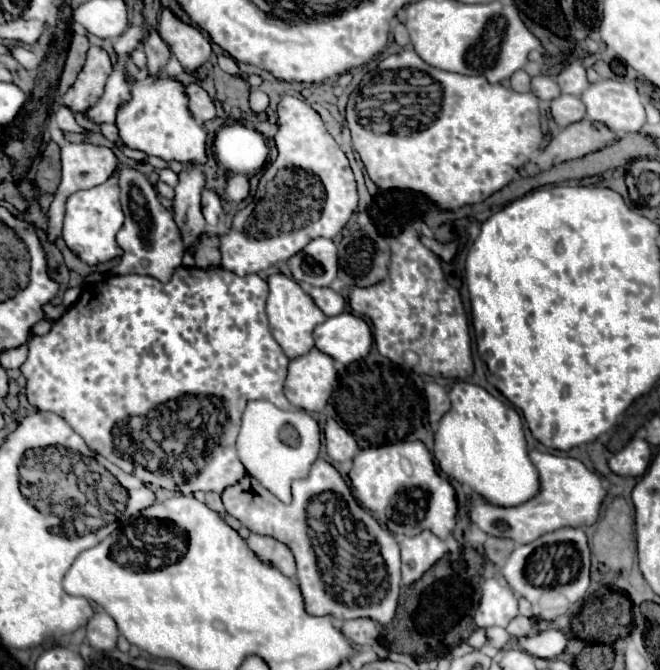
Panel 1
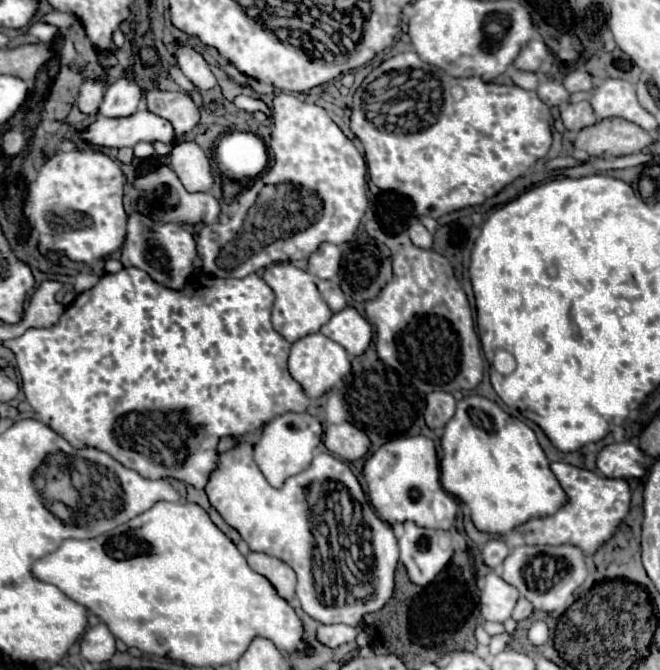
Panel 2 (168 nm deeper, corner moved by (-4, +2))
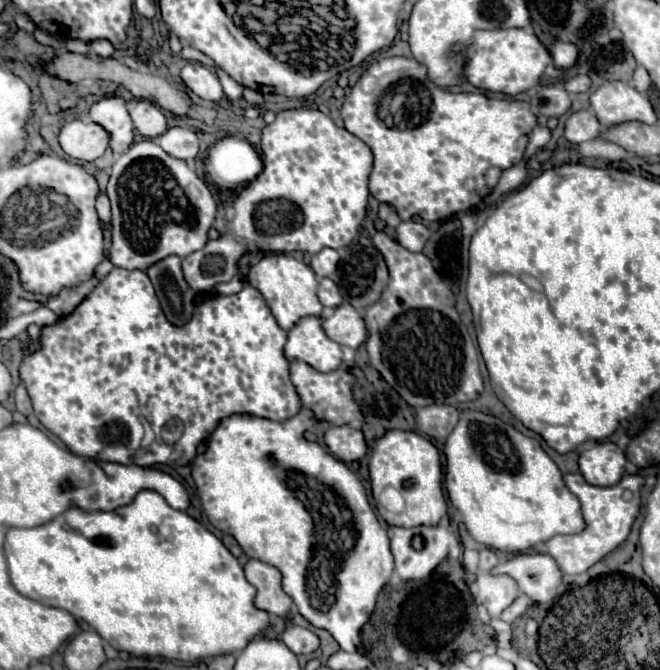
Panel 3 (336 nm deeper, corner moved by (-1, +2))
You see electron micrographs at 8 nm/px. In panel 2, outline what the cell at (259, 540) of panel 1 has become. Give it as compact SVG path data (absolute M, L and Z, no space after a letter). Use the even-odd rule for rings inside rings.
M248 553L248 565L264 575L270 585L274 585L276 593L286 599L288 603L294 601L294 587L296 587L296 573L280 559L276 557L270 557L270 555L264 555L264 553Z

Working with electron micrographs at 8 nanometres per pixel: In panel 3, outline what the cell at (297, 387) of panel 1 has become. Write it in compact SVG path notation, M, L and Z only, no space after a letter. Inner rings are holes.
M305 317L287 333L285 357L289 361L305 361L321 373L337 371L343 363L341 345L323 333L319 317Z

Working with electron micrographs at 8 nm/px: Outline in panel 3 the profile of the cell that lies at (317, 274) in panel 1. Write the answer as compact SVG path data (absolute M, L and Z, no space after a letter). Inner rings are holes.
M323 249L311 257L311 269L317 277L331 277L337 269L339 253L335 249Z

